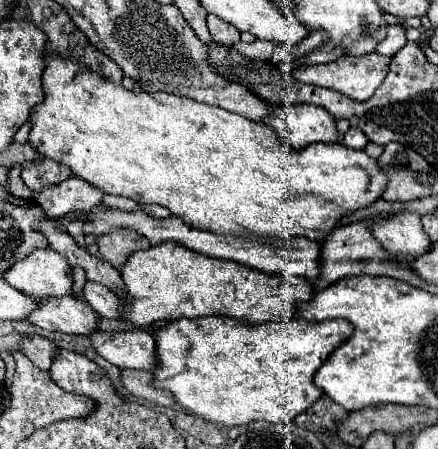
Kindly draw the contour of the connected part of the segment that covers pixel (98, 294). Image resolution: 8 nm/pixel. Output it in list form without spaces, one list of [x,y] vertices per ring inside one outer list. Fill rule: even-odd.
[[[85,281],[83,299],[103,317],[115,319],[115,293],[111,293],[111,289],[91,283],[91,281]]]

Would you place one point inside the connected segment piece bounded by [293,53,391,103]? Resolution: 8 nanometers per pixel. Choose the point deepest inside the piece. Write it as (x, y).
(357, 77)

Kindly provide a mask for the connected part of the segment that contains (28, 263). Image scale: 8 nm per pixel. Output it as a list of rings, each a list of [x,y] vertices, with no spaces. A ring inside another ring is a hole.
[[[35,249],[35,253],[17,261],[1,277],[17,291],[35,299],[71,295],[73,285],[73,271],[67,257],[53,249]]]

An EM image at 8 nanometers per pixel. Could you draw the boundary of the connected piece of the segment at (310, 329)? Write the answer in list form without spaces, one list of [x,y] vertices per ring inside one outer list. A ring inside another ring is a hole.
[[[229,317],[177,319],[153,333],[157,367],[151,371],[151,385],[159,391],[171,393],[175,403],[179,403],[185,411],[207,423],[225,427],[237,427],[251,421],[287,423],[293,421],[301,411],[309,409],[323,395],[321,389],[315,387],[313,375],[337,349],[337,345],[341,345],[349,335],[351,323],[343,319],[309,323],[301,317],[293,317],[291,321],[269,321],[257,325],[245,325]]]

